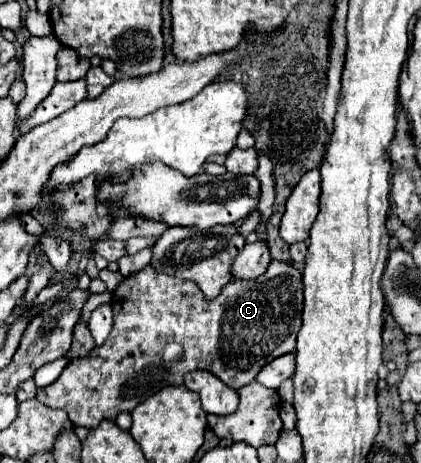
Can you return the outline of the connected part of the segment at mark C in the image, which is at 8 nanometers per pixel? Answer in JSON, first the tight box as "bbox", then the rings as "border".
{"bbox":[36,261,302,429],"border":[[[272,261],[266,269],[264,275],[260,275],[258,279],[252,279],[252,281],[232,281],[228,285],[222,287],[222,293],[212,299],[212,301],[204,301],[202,295],[200,295],[200,289],[194,285],[194,283],[188,283],[184,279],[178,279],[178,277],[168,277],[164,273],[158,273],[154,271],[150,265],[140,271],[140,273],[134,273],[130,277],[126,277],[118,287],[116,291],[112,293],[112,311],[114,311],[114,327],[112,327],[112,333],[108,335],[108,339],[104,341],[104,345],[100,347],[94,347],[92,349],[92,355],[88,359],[74,359],[66,365],[66,369],[62,371],[62,375],[56,379],[56,383],[44,387],[44,389],[38,389],[38,395],[36,399],[40,403],[44,403],[46,407],[52,407],[52,409],[62,409],[68,413],[68,419],[74,423],[74,425],[80,425],[80,427],[86,427],[86,429],[96,429],[104,419],[108,421],[114,421],[122,411],[124,413],[132,413],[138,403],[142,403],[146,397],[158,393],[162,387],[168,387],[168,385],[184,385],[184,375],[188,371],[196,371],[196,369],[204,369],[204,371],[210,371],[212,375],[216,375],[218,379],[222,379],[228,387],[232,389],[240,389],[244,387],[246,383],[254,381],[254,377],[258,375],[258,371],[274,361],[276,357],[280,355],[286,355],[286,353],[292,353],[296,349],[296,335],[300,331],[300,311],[302,311],[302,271],[296,269],[294,265],[290,263],[282,263],[282,261]]]}

